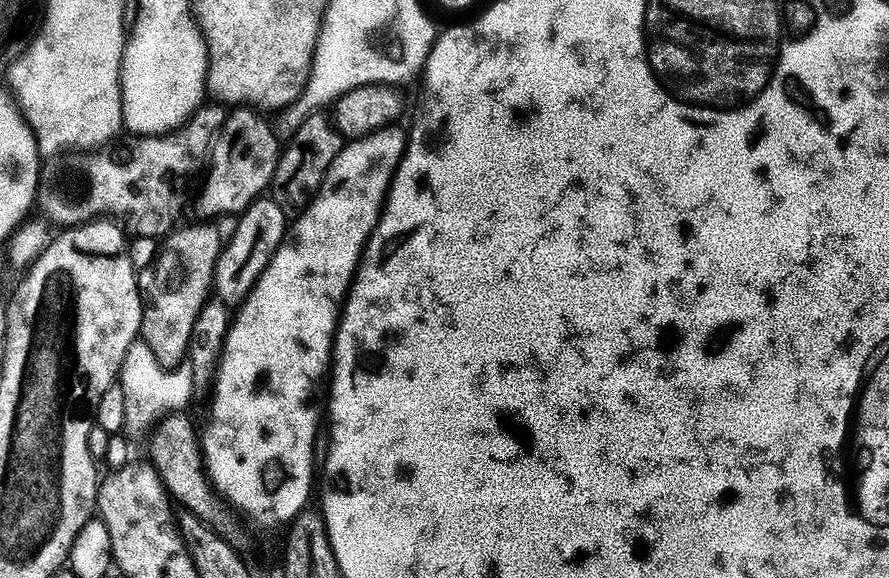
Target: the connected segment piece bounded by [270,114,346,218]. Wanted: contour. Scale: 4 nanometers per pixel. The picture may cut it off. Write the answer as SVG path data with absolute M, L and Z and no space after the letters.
M317 114L305 120L295 129L294 136L296 153L292 156L292 176L277 175L270 192L270 199L278 206L278 210L282 210L282 214L289 218L299 217L301 212L307 210L312 199L319 194L330 166L334 166L334 158L342 154L346 143L346 137L340 133L340 129L329 117L327 120L324 114Z

